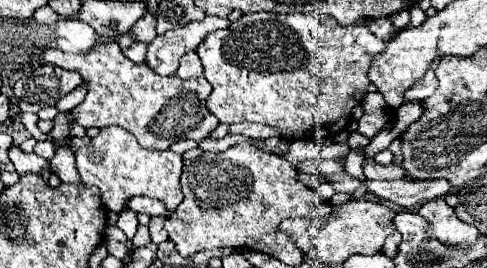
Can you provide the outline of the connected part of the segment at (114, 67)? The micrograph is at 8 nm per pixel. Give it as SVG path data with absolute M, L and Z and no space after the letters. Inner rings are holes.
M117 42L94 47L87 56L63 54L47 48L41 52L41 58L65 70L77 70L89 84L85 100L73 108L77 124L85 128L121 126L131 132L143 148L167 150L181 138L199 142L219 126L219 120L205 106L205 100L211 94L211 84L205 78L181 80L175 74L159 76L149 66L125 58Z

